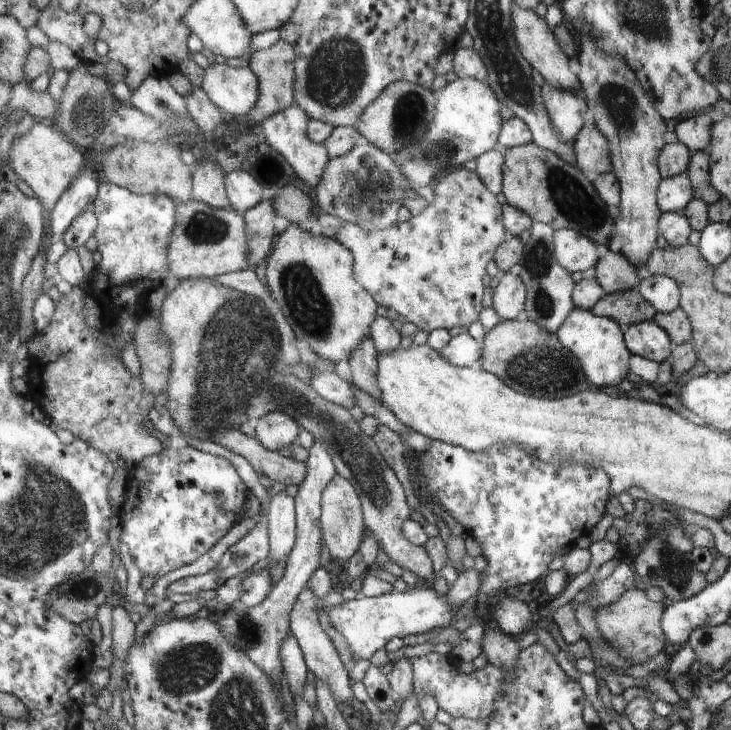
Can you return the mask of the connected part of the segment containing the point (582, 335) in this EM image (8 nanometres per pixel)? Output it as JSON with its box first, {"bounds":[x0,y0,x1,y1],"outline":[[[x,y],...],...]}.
{"bounds":[556,307,629,388],"outline":[[[574,307],[568,318],[562,322],[562,326],[556,332],[562,346],[565,346],[572,354],[581,360],[588,382],[593,383],[596,388],[602,386],[618,386],[626,374],[628,374],[629,347],[624,346],[622,332],[618,328],[618,322],[614,319],[593,314],[591,310]]]}

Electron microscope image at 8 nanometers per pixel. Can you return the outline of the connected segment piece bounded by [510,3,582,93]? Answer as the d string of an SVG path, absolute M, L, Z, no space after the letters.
M513 3L510 8L510 22L512 22L512 32L514 32L516 44L518 44L524 60L535 73L542 76L545 84L561 87L562 90L574 90L574 92L582 93L581 79L568 67L569 57L558 46L545 18L538 16L534 10L526 10L525 7Z

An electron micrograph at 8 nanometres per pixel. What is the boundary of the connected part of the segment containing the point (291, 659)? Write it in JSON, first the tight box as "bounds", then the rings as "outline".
{"bounds":[280,632,308,696],"outline":[[[292,632],[288,634],[288,638],[280,646],[280,658],[282,658],[284,678],[286,678],[288,686],[290,686],[291,694],[301,696],[304,684],[306,684],[308,667],[306,666],[300,645]]]}

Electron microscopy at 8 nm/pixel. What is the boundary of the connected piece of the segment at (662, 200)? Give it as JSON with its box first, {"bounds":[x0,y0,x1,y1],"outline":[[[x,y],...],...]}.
{"bounds":[657,172,693,213],"outline":[[[688,172],[661,180],[660,188],[657,190],[657,203],[662,213],[684,212],[693,192]]]}

